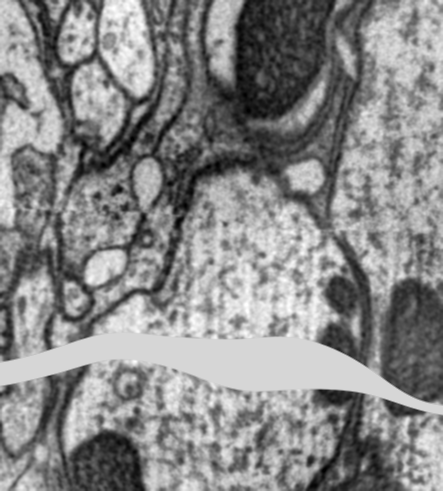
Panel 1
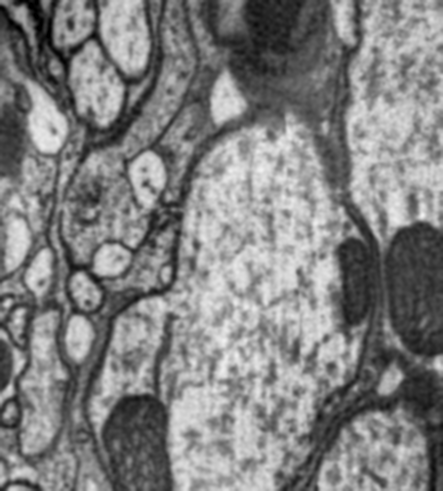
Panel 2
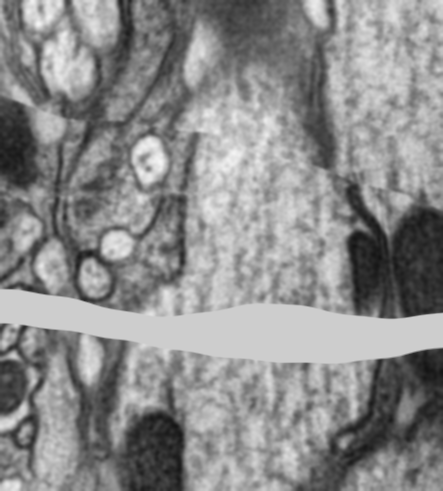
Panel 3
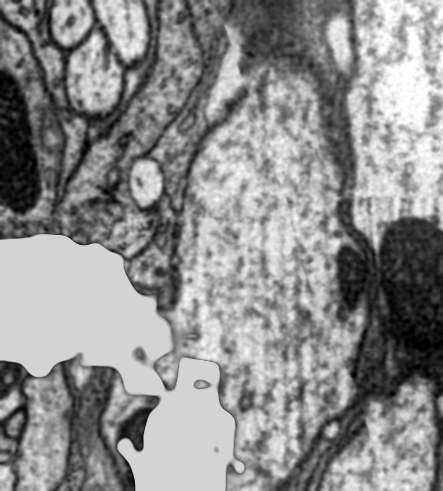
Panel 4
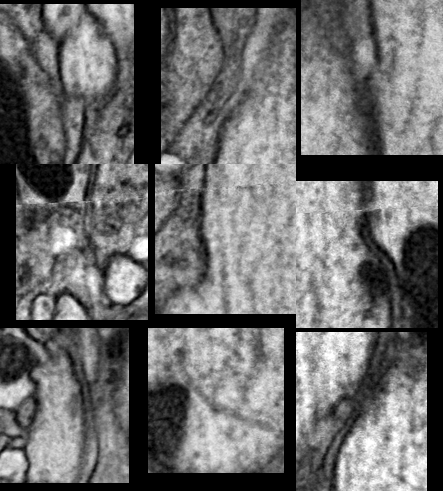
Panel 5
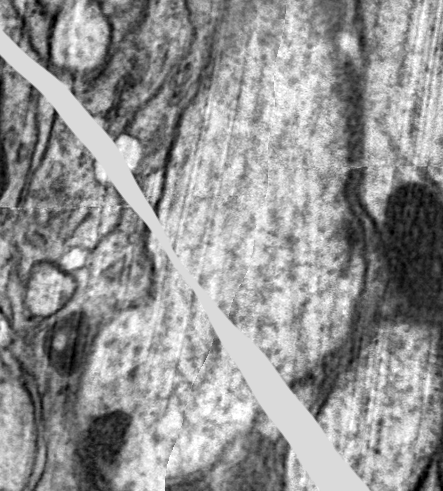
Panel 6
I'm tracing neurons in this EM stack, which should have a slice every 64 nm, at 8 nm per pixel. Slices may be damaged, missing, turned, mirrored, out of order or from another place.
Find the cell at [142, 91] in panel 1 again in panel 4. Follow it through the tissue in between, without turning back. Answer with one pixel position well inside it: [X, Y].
[119, 6]

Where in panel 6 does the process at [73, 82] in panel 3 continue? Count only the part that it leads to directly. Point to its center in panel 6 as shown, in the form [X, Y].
[79, 36]

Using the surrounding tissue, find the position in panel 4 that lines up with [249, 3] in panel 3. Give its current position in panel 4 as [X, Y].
[271, 27]

